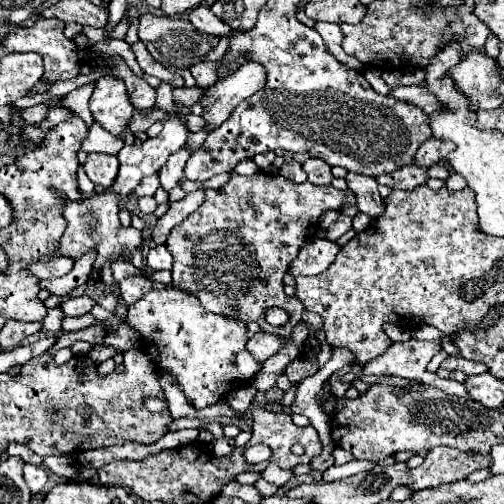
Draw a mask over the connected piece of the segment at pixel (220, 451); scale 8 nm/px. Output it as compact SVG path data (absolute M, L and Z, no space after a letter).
M225 436L211 442L211 450L213 450L215 456L227 456L227 454L233 452L233 448L235 448L235 440L225 438Z

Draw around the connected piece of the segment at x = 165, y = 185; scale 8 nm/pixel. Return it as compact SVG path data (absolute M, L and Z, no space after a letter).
M187 144L179 152L169 156L167 164L163 164L163 168L159 170L163 190L171 190L183 178L183 168L185 168L185 162L189 160L189 156L191 156L191 150L187 148Z

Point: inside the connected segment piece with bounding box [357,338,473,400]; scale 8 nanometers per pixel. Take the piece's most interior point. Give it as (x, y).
(409, 359)

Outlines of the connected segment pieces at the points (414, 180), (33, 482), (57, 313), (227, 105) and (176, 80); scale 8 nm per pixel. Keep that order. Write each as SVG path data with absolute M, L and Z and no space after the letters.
M405 166L399 168L391 174L383 174L375 178L379 184L389 186L389 188L397 188L397 190L413 190L421 184L427 182L427 168L415 168L415 166Z
M25 464L25 482L27 482L27 486L29 486L29 490L33 494L39 494L43 490L43 486L47 484L47 472L45 472L45 468Z
M59 304L51 310L47 310L47 316L43 318L41 322L41 334L47 334L47 336L57 336L61 332L61 320L63 320L63 310L59 308Z
M249 62L241 66L237 72L233 72L231 76L219 80L219 84L215 84L215 88L211 88L211 92L207 92L207 96L203 96L201 100L201 106L205 108L203 118L207 120L207 128L189 134L187 140L189 148L197 150L205 142L207 134L213 128L221 126L231 116L231 112L239 102L253 96L263 86L265 86L265 68L255 62Z
M137 40L135 44L131 44L131 48L133 48L135 58L137 58L137 62L139 62L139 66L141 66L141 70L143 70L145 74L151 74L151 76L159 78L161 82L167 82L167 84L171 84L173 88L181 88L181 86L185 84L179 74L169 72L167 68L163 68L161 64L157 64L157 62L151 58L147 46L145 46L141 40Z

